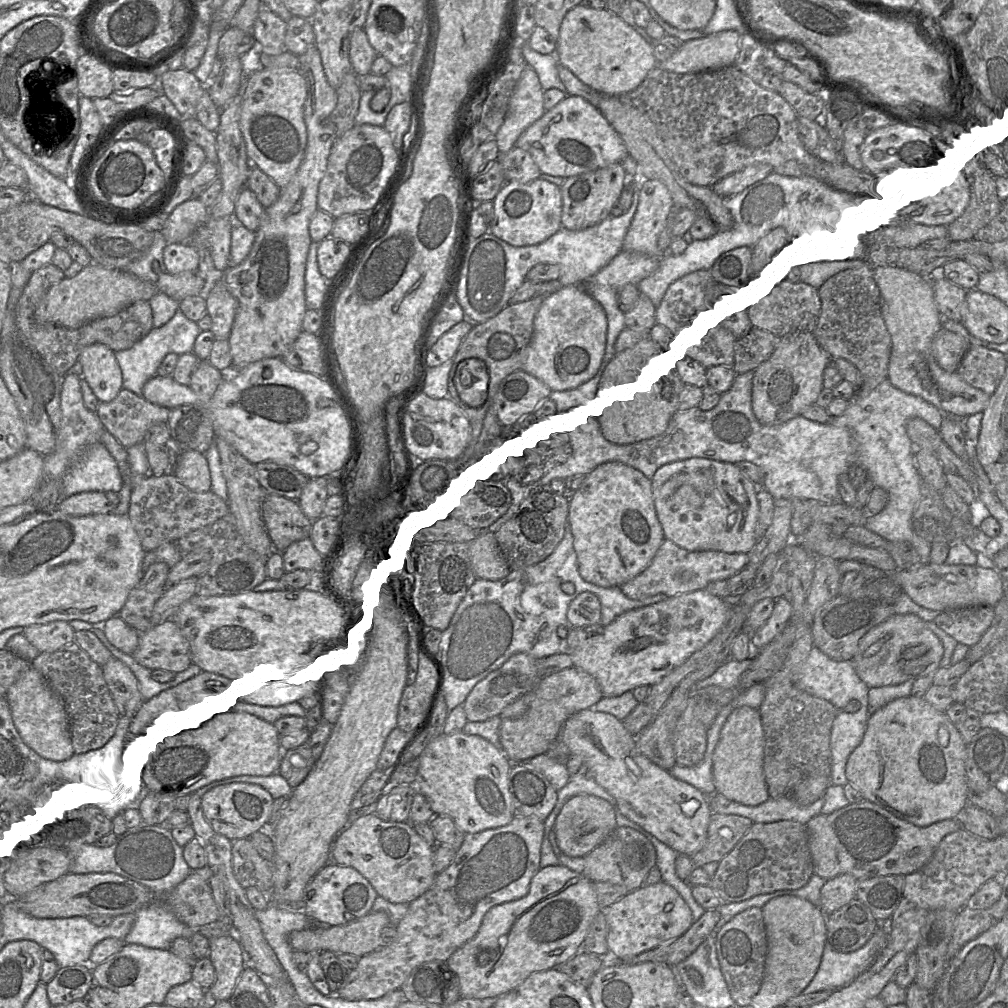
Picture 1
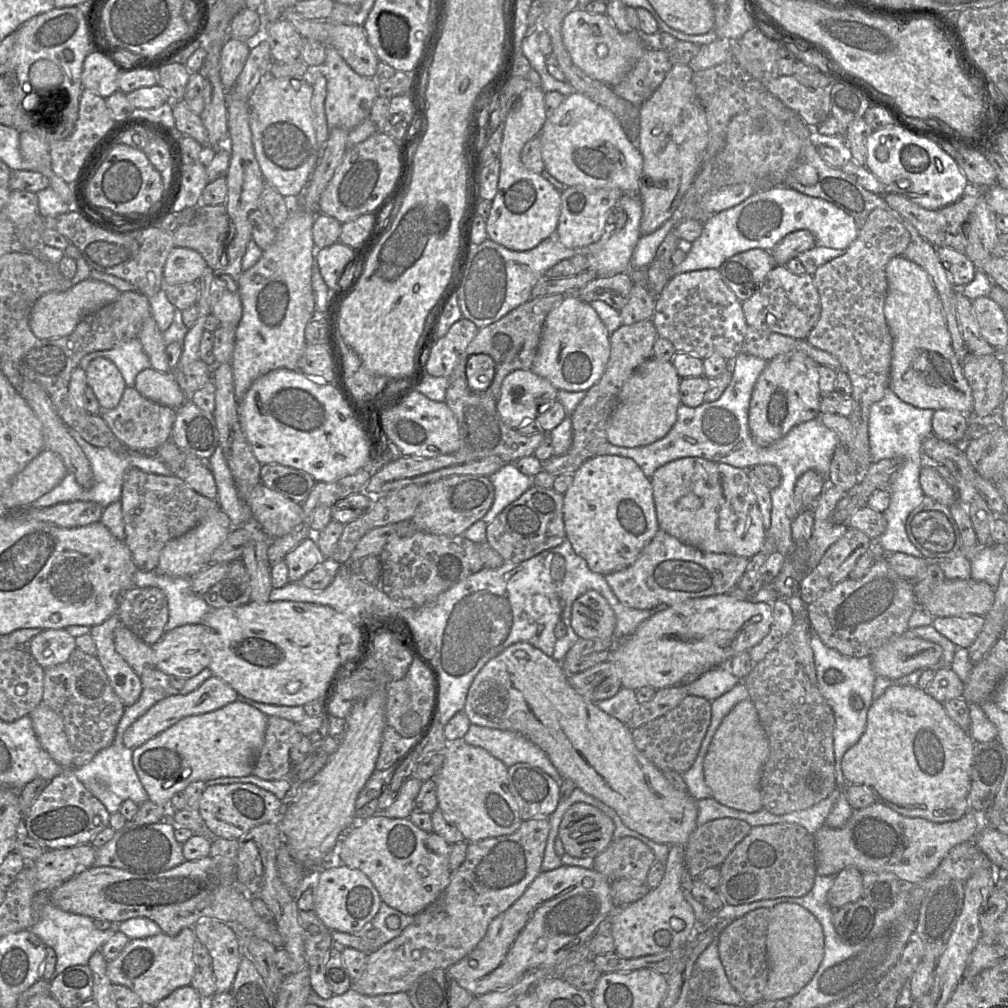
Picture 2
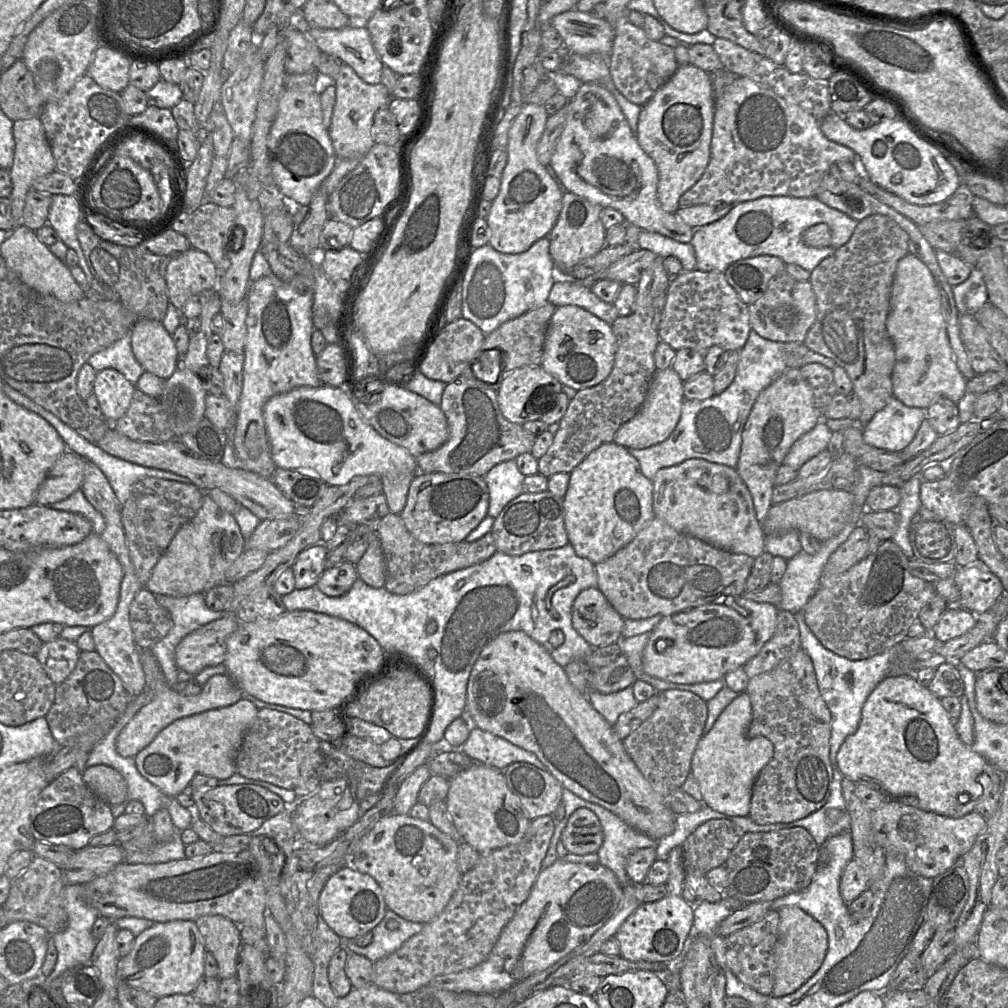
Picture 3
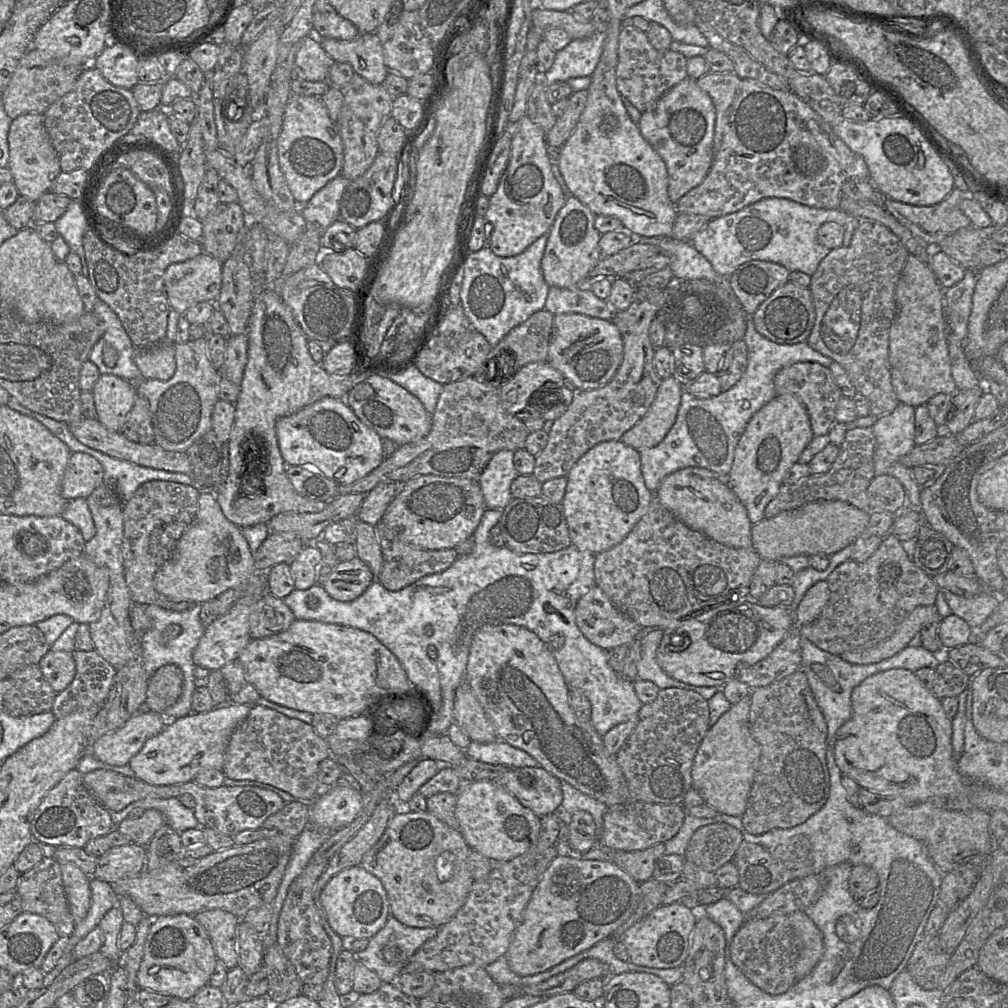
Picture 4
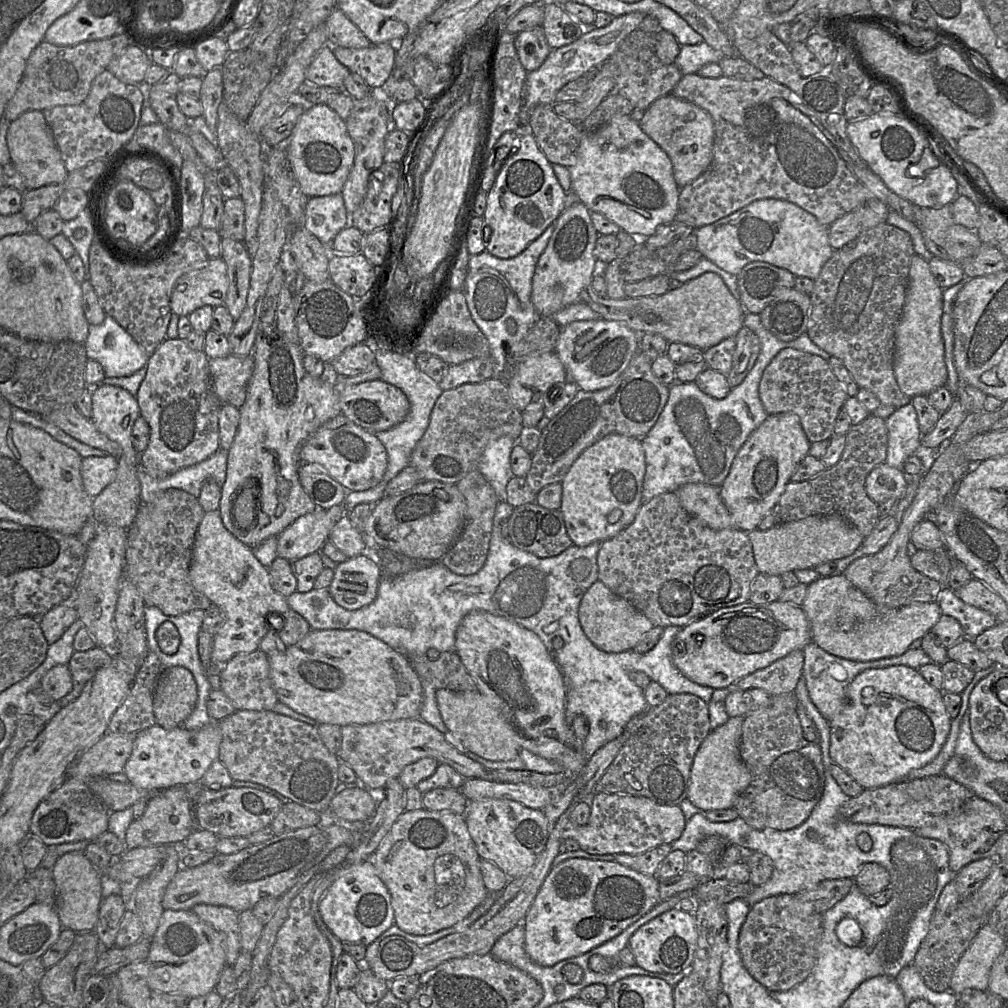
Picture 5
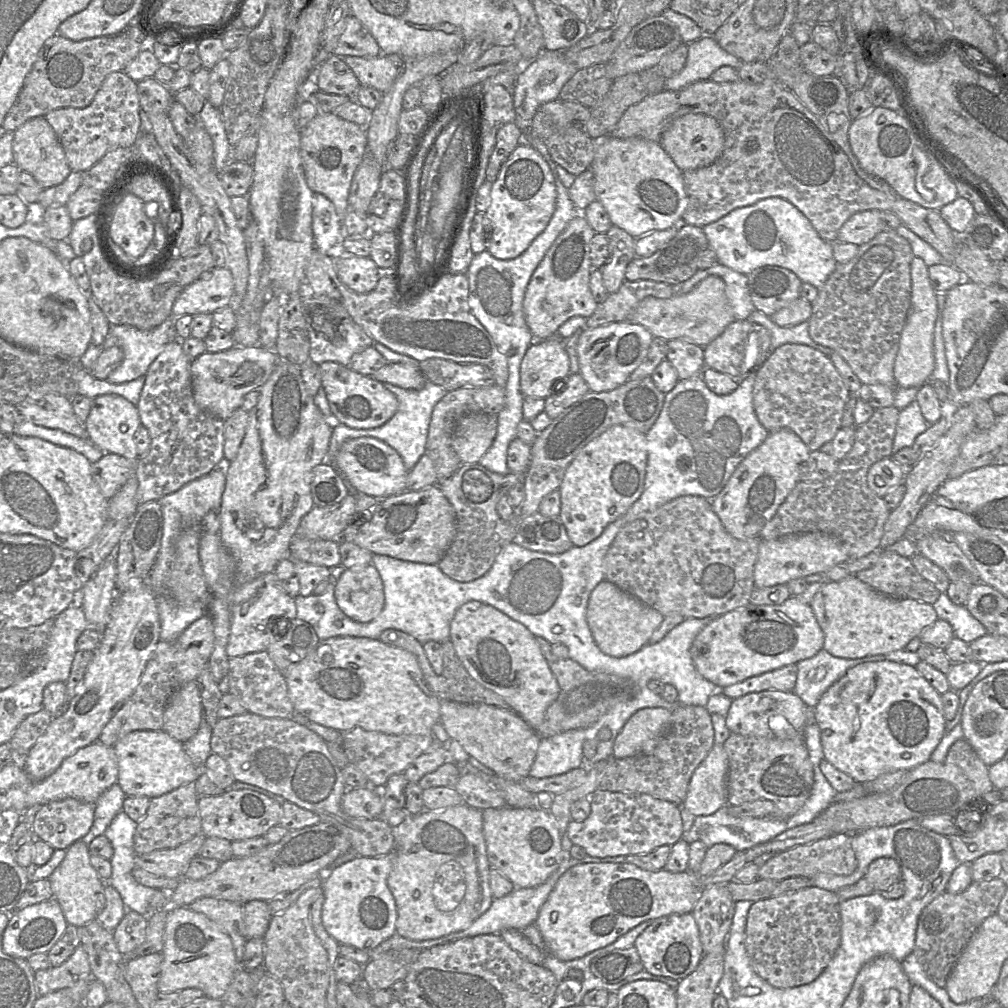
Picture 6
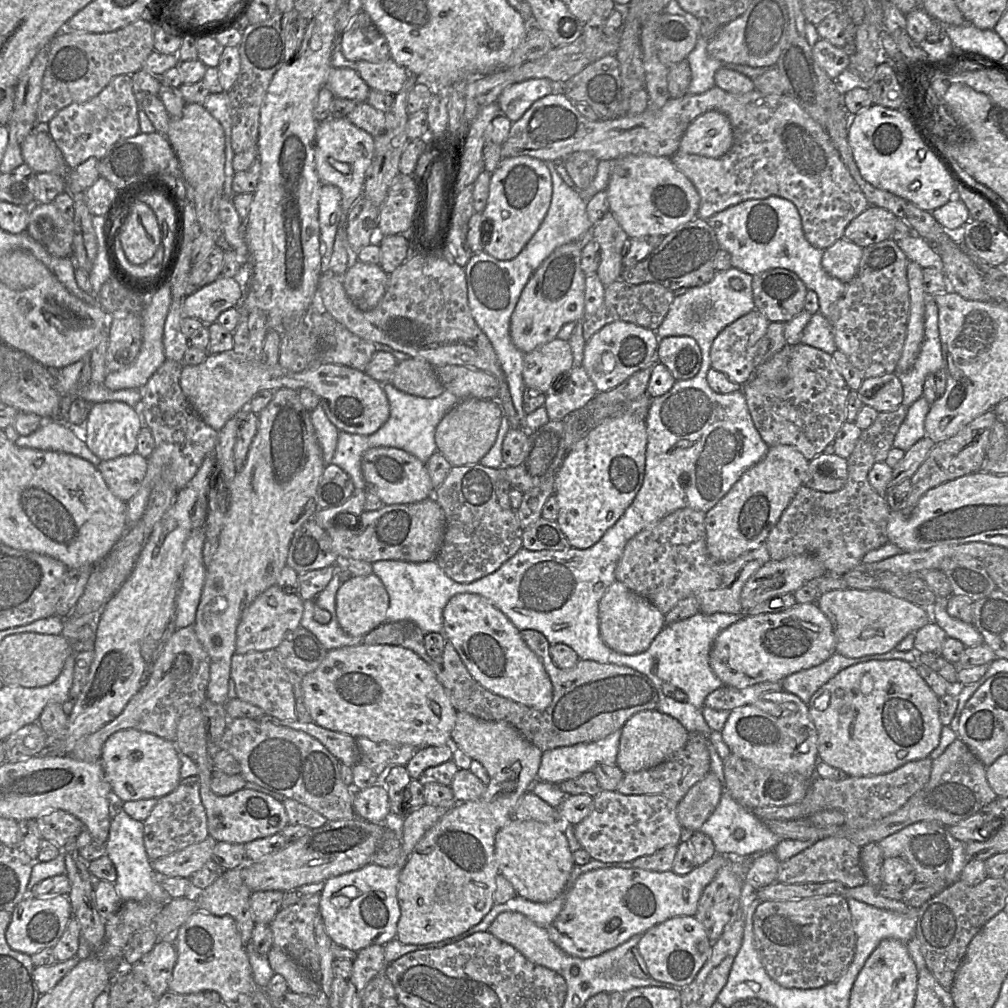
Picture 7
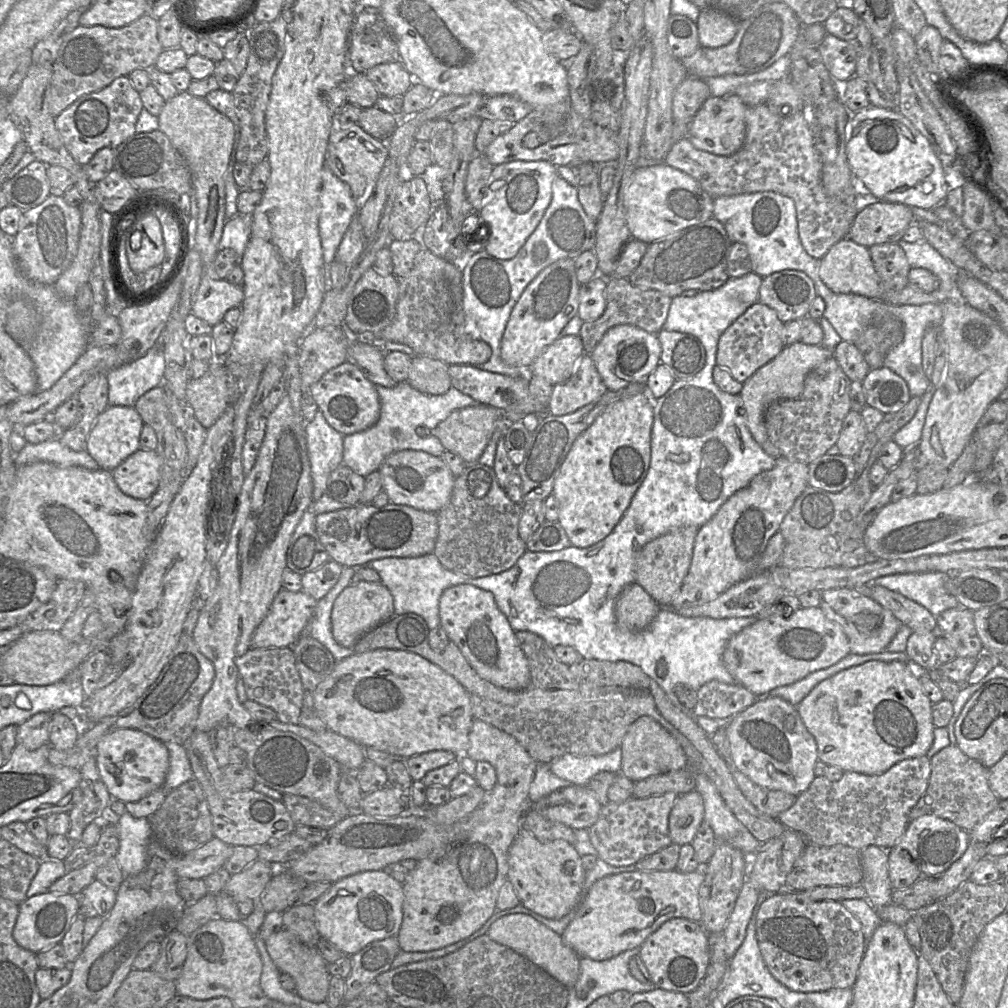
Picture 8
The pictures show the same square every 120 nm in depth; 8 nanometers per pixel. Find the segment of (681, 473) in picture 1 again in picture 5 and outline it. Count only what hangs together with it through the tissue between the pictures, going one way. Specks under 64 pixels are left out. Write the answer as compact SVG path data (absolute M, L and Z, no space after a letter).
M689 483L679 487L675 493L682 508L712 530L734 528L731 516L719 493L719 487Z

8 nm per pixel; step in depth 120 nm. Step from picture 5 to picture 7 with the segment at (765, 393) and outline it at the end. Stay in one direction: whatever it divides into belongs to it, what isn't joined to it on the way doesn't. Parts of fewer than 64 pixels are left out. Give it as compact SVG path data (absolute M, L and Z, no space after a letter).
M803 343L790 346L788 375L783 381L752 376L742 391L752 421L769 446L790 445L808 461L834 441L846 422L846 406L851 389L838 370L832 354Z

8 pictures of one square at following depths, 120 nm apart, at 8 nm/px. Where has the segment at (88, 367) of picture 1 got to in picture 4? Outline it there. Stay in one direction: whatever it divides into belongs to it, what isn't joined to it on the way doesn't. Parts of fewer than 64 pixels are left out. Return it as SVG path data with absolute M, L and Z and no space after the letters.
M101 374L92 390L97 420L108 430L121 432L137 397L137 388L113 374Z

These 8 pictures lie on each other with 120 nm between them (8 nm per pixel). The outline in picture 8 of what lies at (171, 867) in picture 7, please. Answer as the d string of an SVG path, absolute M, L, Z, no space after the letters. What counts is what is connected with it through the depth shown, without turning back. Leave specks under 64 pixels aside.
M213 837L197 849L176 858L175 872L179 879L204 879L220 868L232 854L232 846Z

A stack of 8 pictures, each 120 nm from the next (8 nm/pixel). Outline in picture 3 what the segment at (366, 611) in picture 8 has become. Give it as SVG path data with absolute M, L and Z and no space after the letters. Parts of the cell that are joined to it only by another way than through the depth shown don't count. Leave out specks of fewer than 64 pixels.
M346 561L325 569L316 586L329 597L339 597L351 589L358 577L356 565Z

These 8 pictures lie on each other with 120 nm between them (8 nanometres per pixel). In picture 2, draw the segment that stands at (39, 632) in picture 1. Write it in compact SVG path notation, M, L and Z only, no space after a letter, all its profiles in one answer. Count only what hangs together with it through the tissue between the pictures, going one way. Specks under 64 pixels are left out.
M45 629L30 640L28 652L47 669L65 662L76 648L76 638L66 629Z

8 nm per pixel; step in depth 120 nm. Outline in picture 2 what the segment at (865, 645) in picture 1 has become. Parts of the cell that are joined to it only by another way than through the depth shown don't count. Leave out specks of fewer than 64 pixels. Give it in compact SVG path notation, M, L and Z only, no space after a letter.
M903 634L885 642L871 658L875 674L894 681L916 670L942 667L942 652L938 644Z

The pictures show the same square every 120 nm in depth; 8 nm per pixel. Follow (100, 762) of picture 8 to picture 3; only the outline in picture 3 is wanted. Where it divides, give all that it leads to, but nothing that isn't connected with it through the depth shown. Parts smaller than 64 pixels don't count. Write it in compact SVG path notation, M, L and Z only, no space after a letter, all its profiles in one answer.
M247 699L233 705L182 717L164 728L134 757L138 772L169 797L182 793L196 775L225 780L236 774L235 757L258 709Z

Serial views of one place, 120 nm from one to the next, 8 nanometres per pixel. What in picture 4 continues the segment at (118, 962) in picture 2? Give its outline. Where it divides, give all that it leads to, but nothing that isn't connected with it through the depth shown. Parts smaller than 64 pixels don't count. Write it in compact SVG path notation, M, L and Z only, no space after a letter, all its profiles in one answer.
M193 915L155 917L144 945L137 972L137 986L171 998L191 1000L209 983L216 961L217 957L207 932Z

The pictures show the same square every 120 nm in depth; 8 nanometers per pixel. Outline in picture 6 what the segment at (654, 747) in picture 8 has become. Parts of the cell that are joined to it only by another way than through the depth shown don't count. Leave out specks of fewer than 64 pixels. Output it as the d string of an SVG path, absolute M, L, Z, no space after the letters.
M643 708L634 713L618 734L613 757L622 759L652 753L669 726L671 712L665 708Z

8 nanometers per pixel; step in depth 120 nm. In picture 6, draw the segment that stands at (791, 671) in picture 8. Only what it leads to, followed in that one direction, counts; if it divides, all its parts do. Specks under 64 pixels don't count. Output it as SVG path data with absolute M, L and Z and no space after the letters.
M791 596L789 599L779 605L752 605L737 608L720 616L713 618L695 637L691 648L690 654L693 664L698 673L706 680L715 684L718 689L723 689L732 684L742 682L748 678L761 675L765 672L772 671L789 664L797 664L801 660L805 660L815 656L821 649L823 649L824 634L815 618L815 615L809 604L803 604L796 597Z

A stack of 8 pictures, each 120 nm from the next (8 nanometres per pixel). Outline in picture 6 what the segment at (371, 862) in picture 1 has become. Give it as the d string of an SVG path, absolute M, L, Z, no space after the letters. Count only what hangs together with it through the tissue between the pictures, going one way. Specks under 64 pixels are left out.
M465 803L439 811L424 810L417 815L408 815L402 823L392 828L392 834L394 836L395 859L387 878L387 884L396 902L396 934L413 941L437 939L450 933L459 932L468 928L479 916L489 909L494 897L490 889L489 876L491 866L487 858L481 810L470 807Z

